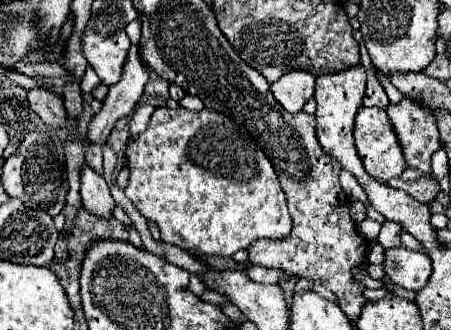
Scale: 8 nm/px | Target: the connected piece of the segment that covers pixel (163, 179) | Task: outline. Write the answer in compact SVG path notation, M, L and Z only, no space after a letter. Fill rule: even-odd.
M157 107L149 127L129 141L129 185L125 195L143 217L149 217L159 225L161 241L195 257L233 257L257 239L289 237L291 217L277 173L255 139L235 121L215 109L189 111L185 107Z

